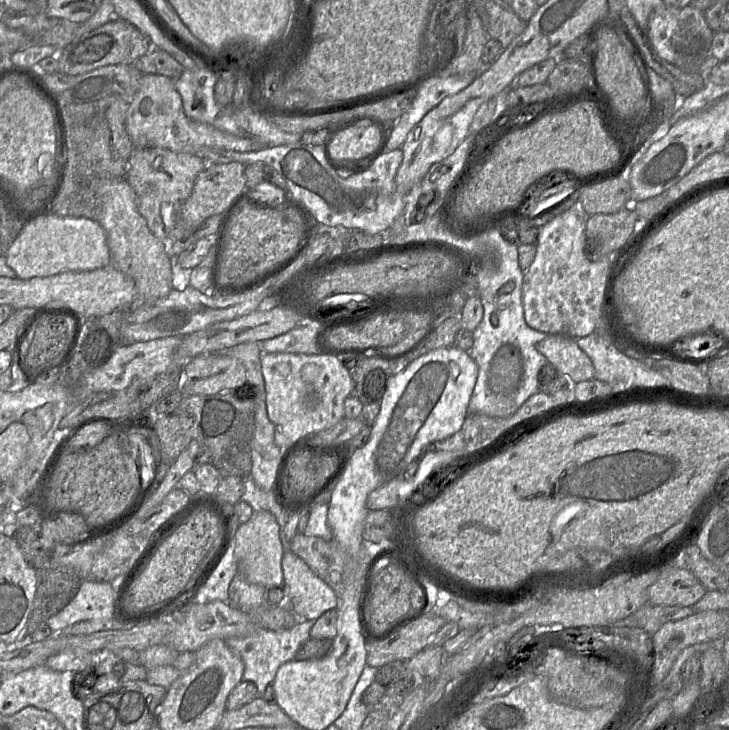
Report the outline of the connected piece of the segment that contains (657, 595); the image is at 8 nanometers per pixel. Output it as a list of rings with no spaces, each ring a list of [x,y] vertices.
[[[686,567],[664,570],[648,589],[648,603],[664,606],[694,606],[706,588]]]

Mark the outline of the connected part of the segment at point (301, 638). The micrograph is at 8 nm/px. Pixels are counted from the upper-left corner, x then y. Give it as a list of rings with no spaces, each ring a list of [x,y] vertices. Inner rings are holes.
[[[315,620],[300,621],[293,627],[271,631],[265,628],[258,628],[254,633],[246,637],[225,639],[226,645],[242,660],[244,664],[243,681],[250,681],[255,684],[259,698],[268,685],[273,685],[278,669],[288,661],[295,660],[300,647],[310,638],[310,631]]]

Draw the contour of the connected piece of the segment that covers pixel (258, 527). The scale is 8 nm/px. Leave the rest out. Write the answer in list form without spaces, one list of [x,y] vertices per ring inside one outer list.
[[[266,510],[254,511],[247,523],[240,524],[235,535],[235,557],[238,572],[248,582],[261,585],[266,589],[282,588],[284,585],[281,566],[283,556],[280,525],[272,513]]]

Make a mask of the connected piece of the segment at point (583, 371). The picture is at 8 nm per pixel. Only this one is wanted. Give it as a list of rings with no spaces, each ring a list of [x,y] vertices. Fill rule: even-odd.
[[[548,335],[537,344],[537,350],[559,373],[569,376],[575,383],[595,379],[595,368],[591,359],[574,338]]]

